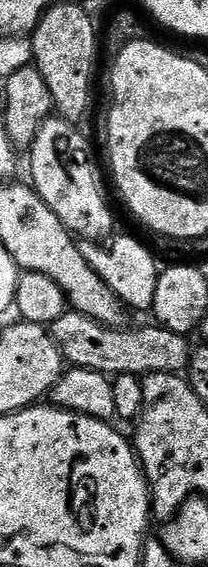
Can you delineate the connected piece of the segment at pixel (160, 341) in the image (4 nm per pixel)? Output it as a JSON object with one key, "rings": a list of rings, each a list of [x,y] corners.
{"rings":[[[67,311],[48,327],[50,338],[62,353],[63,362],[75,369],[91,369],[107,375],[119,373],[176,373],[185,374],[190,367],[192,345],[180,333],[173,333],[157,323],[149,323],[143,329],[126,329],[101,325],[88,315]]]}

